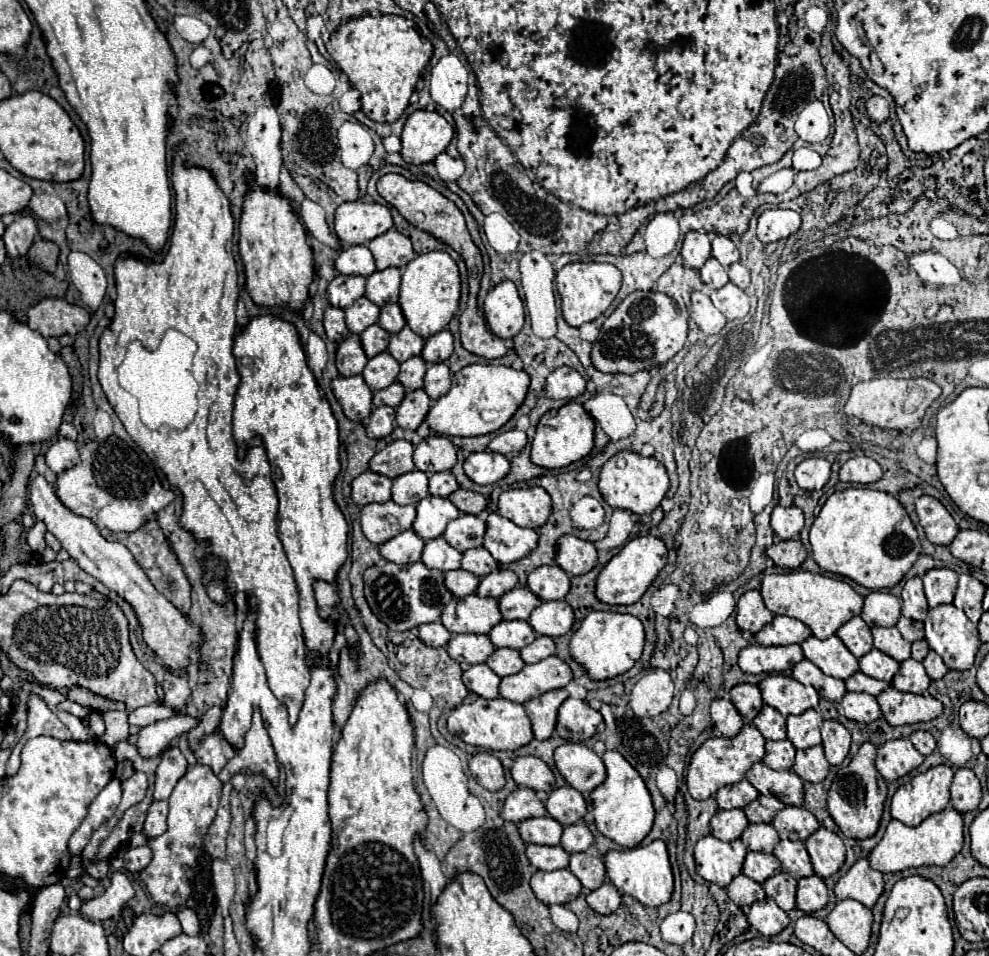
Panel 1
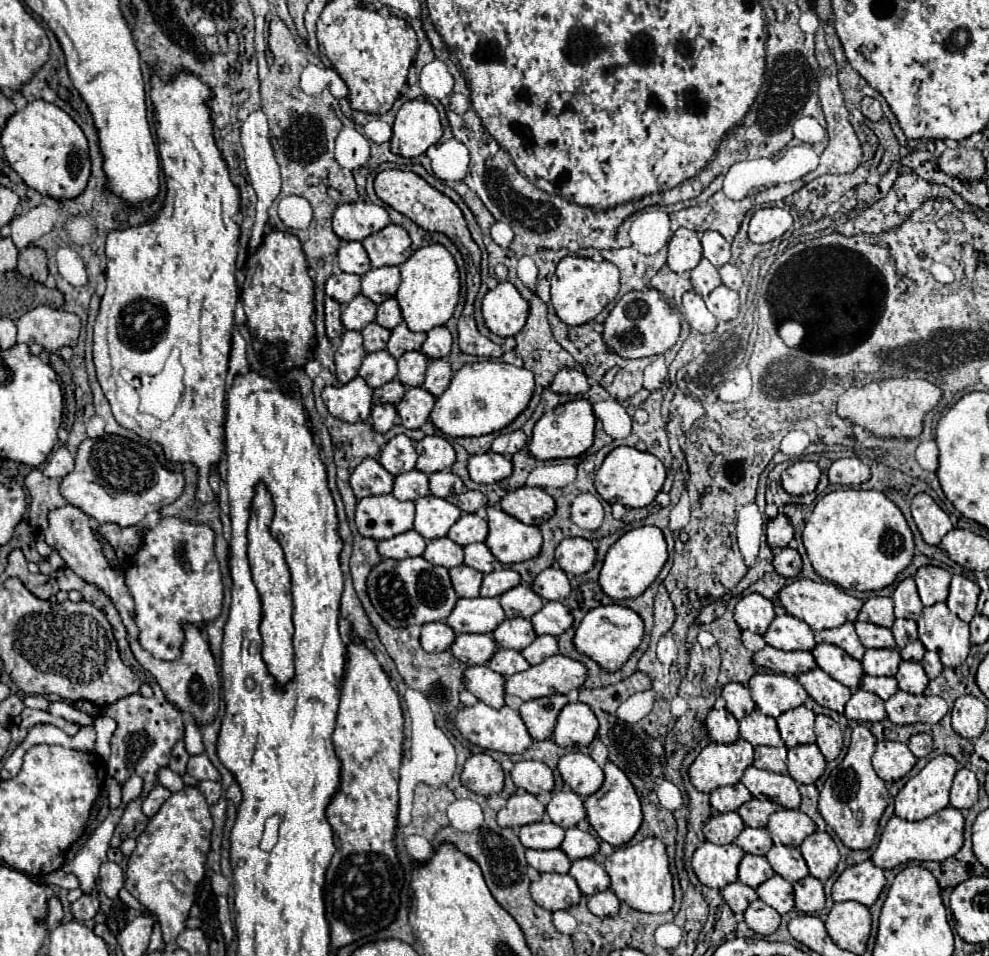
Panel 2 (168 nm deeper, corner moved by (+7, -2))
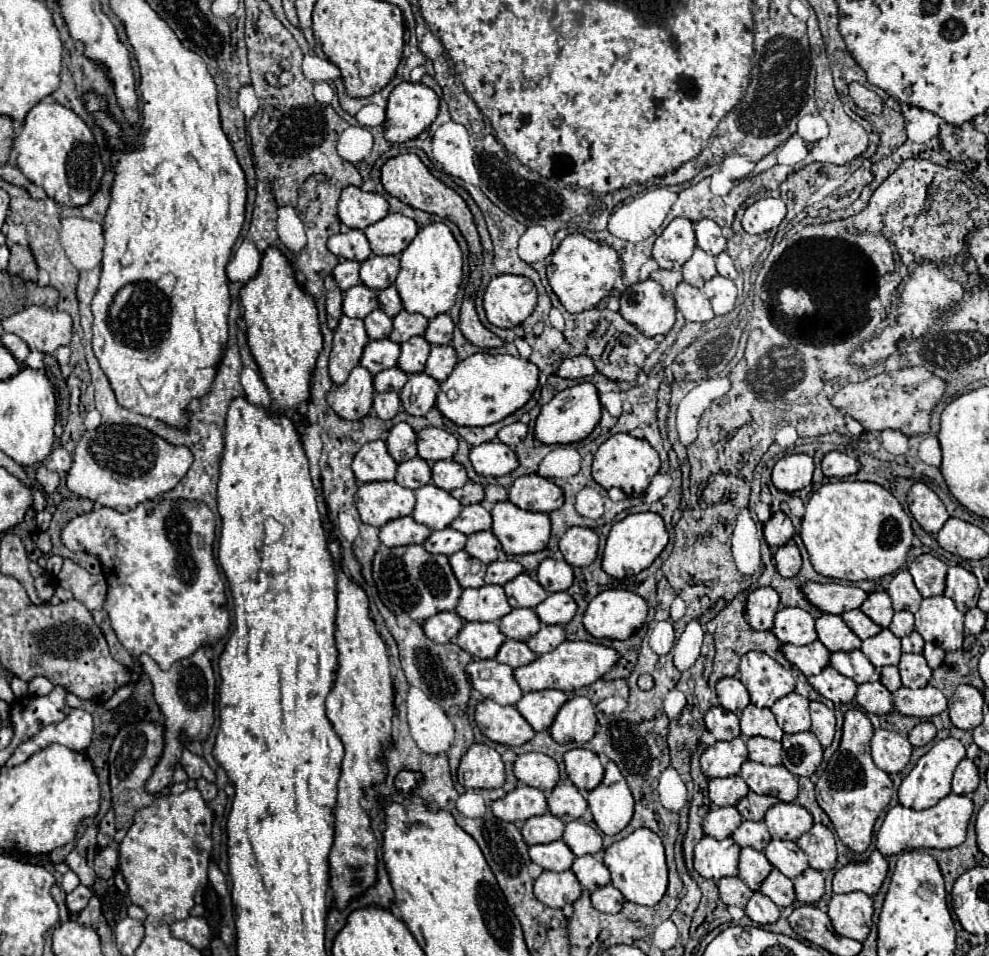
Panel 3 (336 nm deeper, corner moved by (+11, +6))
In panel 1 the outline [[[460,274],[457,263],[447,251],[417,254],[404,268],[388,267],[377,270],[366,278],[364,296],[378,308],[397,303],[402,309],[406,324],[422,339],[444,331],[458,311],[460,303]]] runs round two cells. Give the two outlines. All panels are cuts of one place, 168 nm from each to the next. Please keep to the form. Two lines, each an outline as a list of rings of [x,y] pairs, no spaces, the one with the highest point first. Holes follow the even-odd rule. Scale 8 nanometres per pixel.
[[[447,251],[417,254],[402,268],[401,273],[399,305],[407,326],[424,340],[444,331],[458,311],[461,294],[459,268],[452,256]]]
[[[388,267],[377,270],[366,278],[364,296],[378,308],[388,303],[399,304],[399,287],[401,285],[401,268]]]

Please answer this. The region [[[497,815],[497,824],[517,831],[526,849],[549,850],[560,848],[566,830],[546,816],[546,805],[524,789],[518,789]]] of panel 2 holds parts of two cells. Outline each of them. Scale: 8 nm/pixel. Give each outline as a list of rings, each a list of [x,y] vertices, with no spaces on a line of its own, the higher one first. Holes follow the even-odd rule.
[[[518,789],[506,804],[496,815],[497,824],[503,828],[517,831],[523,825],[547,819],[546,805],[543,805],[536,795],[527,793],[524,789]]]
[[[550,819],[518,828],[517,834],[526,849],[549,850],[560,848],[566,830]]]

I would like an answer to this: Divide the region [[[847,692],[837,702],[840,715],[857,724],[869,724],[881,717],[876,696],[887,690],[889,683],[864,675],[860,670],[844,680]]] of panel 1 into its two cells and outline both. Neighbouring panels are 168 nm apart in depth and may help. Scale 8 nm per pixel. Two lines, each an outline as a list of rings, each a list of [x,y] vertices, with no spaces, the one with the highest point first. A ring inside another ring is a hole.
[[[860,670],[844,680],[844,684],[847,692],[868,693],[872,696],[878,696],[880,692],[887,690],[887,687],[889,687],[889,683],[864,675]]]
[[[846,692],[842,700],[837,702],[840,715],[857,724],[869,724],[881,717],[876,696],[868,693]]]

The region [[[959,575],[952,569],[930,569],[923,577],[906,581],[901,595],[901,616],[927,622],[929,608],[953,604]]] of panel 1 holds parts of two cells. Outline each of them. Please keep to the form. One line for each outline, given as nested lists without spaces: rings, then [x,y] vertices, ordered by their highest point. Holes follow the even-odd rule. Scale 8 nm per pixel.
[[[930,569],[922,578],[929,608],[953,604],[959,575],[952,569]]]
[[[915,576],[908,579],[901,594],[901,616],[912,621],[927,622],[929,606],[922,578]]]

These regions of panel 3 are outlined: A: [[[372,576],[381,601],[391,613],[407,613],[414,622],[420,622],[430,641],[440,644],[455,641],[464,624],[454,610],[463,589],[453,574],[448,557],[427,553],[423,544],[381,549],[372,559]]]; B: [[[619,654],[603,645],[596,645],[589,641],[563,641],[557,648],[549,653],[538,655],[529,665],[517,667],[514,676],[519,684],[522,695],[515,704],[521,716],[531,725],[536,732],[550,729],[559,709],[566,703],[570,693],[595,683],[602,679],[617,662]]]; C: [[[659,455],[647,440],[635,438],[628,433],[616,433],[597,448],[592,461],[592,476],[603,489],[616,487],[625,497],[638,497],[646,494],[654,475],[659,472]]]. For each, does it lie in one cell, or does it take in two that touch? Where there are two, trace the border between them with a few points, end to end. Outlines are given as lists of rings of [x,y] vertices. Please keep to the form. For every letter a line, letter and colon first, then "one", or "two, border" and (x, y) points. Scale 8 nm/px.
A: two, border (454, 610), (437, 612), (421, 623)
B: two, border (524, 694), (544, 688), (557, 688), (565, 690), (569, 694)
C: one

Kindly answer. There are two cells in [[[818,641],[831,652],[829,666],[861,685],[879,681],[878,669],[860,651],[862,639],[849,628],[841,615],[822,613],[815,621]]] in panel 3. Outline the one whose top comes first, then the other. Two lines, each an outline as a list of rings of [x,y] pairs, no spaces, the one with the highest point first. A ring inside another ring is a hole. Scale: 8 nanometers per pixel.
[[[822,613],[815,621],[818,641],[821,641],[829,652],[860,650],[862,639],[859,639],[849,628],[841,615]]]
[[[860,650],[831,652],[829,666],[844,677],[853,679],[858,685],[880,679],[878,669]]]

